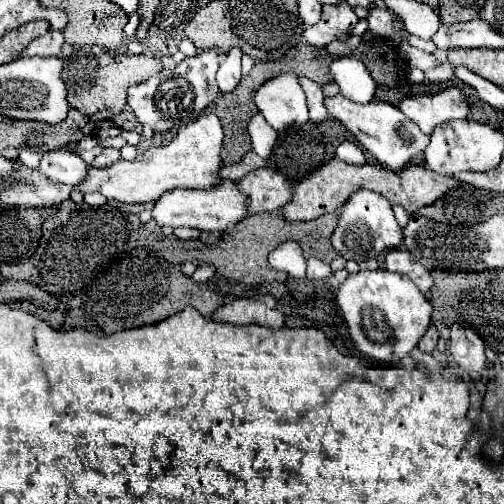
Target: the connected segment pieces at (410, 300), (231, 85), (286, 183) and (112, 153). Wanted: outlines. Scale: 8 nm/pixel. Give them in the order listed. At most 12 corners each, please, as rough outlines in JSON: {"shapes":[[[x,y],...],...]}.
{"shapes":[[[361,269],[339,287],[355,347],[399,363],[431,325],[407,275]],[[231,49],[221,61],[217,83],[221,93],[229,93],[241,79],[239,49]],[[267,167],[239,187],[249,213],[277,211],[293,197],[293,183]],[[105,147],[93,167],[113,165],[121,159],[119,149]]]}

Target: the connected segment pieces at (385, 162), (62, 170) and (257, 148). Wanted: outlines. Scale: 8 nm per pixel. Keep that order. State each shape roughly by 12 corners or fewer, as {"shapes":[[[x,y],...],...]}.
{"shapes":[[[325,97],[327,111],[387,169],[423,155],[429,135],[399,107]],[[67,149],[51,151],[51,179],[77,185],[89,169]],[[261,113],[249,121],[253,151],[269,159],[277,133]]]}

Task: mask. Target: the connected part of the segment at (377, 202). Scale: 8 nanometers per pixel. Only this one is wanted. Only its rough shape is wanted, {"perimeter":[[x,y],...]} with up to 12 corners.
{"perimeter":[[361,189],[331,241],[363,263],[403,243],[391,203]]}

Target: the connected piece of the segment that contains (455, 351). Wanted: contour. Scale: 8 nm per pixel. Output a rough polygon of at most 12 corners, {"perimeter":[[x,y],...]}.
{"perimeter":[[453,325],[449,353],[463,371],[485,369],[485,345]]}

